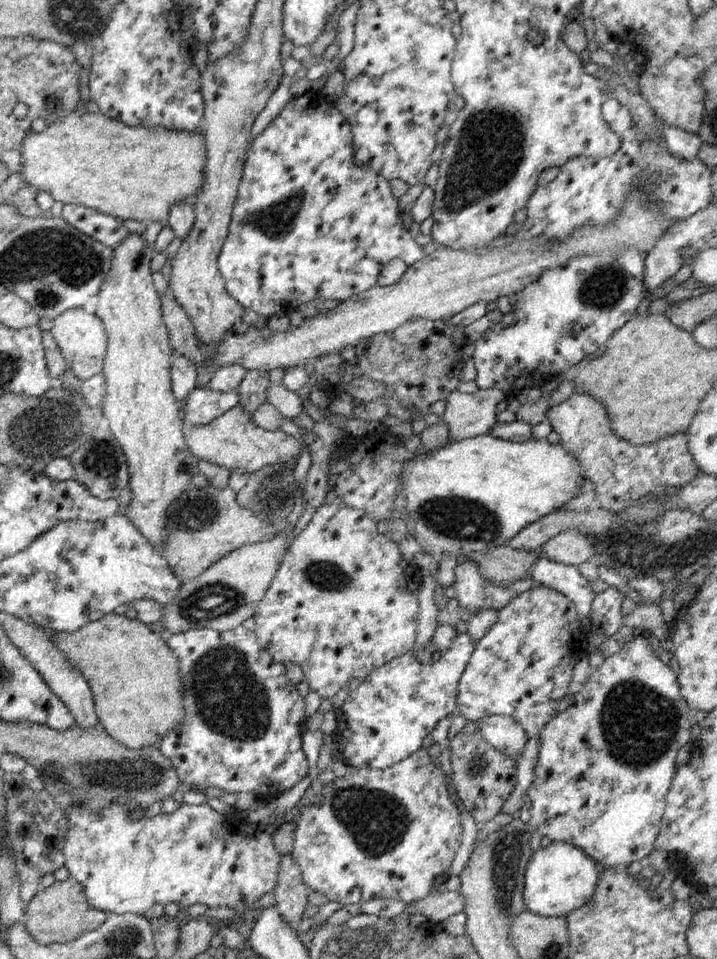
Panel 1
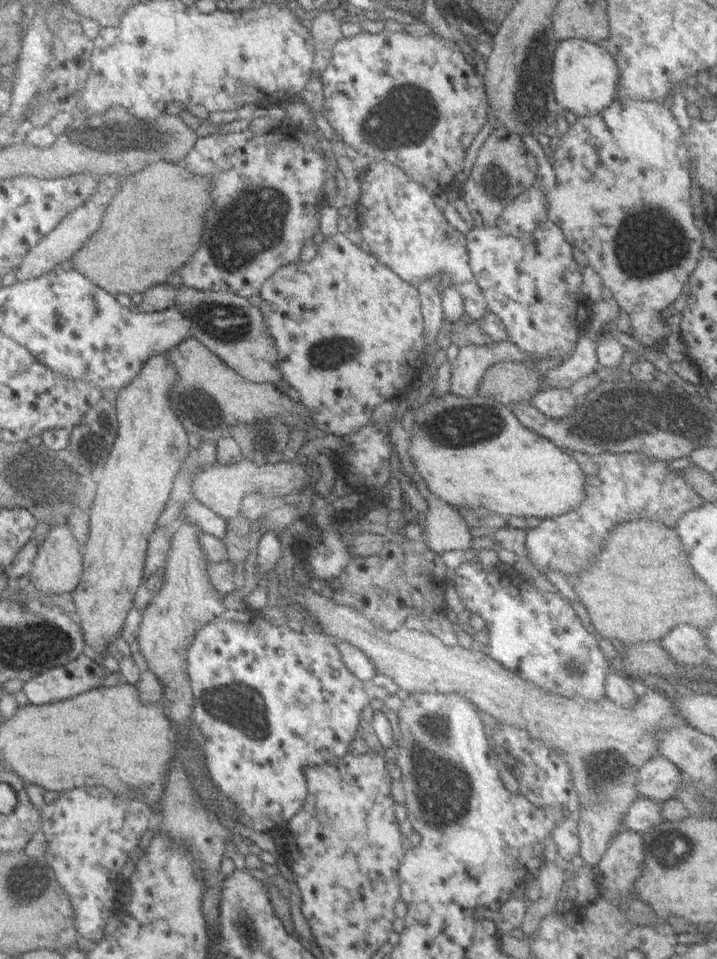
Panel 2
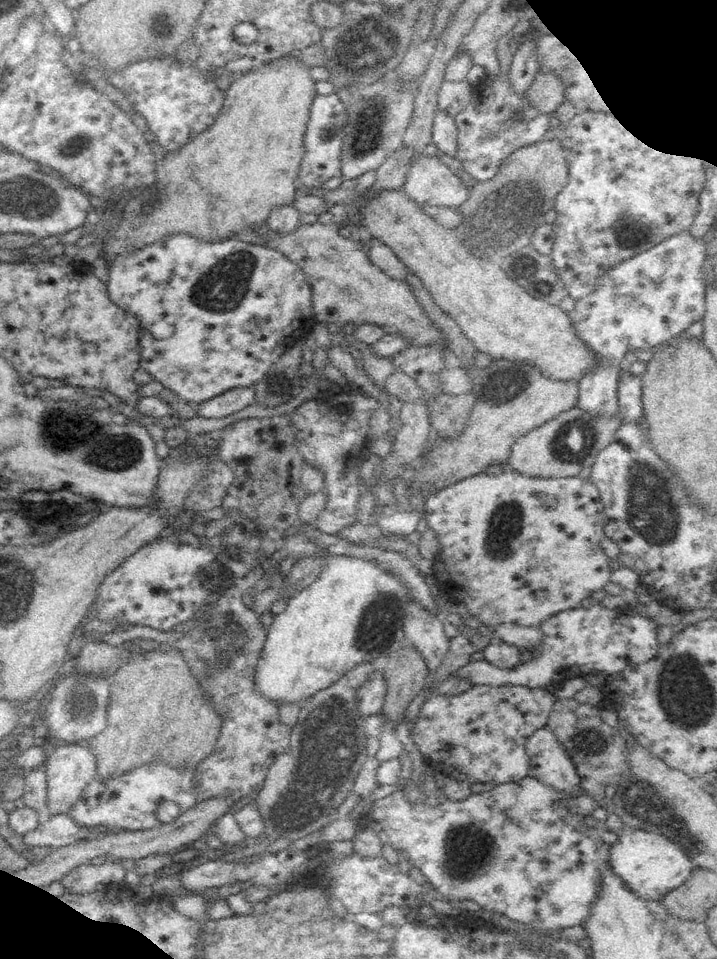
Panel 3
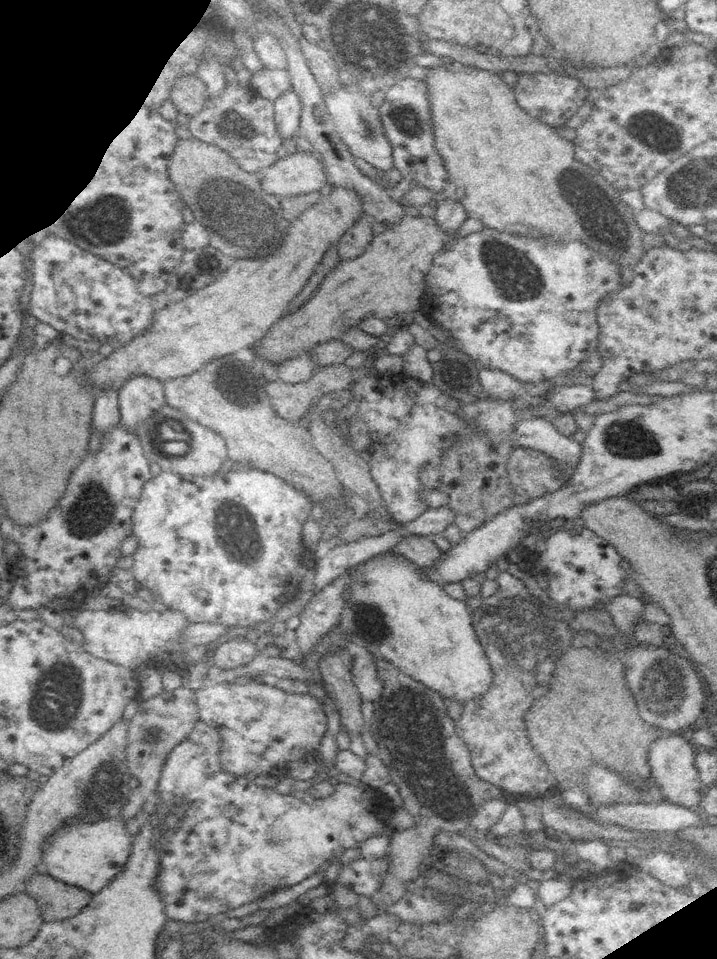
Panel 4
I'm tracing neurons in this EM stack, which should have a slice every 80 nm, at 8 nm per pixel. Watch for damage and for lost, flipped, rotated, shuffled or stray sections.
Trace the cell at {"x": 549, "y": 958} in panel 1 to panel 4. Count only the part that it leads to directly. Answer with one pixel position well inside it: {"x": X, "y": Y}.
{"x": 56, "y": 901}

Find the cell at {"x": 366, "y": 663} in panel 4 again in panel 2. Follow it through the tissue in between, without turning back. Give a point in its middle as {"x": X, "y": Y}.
{"x": 559, "y": 401}

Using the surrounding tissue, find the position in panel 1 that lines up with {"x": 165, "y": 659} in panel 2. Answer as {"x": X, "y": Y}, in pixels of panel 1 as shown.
{"x": 197, "y": 258}

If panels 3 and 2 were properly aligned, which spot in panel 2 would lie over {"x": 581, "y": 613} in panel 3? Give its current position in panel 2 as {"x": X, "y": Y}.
{"x": 382, "y": 244}

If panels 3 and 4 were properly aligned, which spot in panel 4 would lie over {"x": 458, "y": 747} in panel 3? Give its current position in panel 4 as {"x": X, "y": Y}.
{"x": 285, "y": 739}

